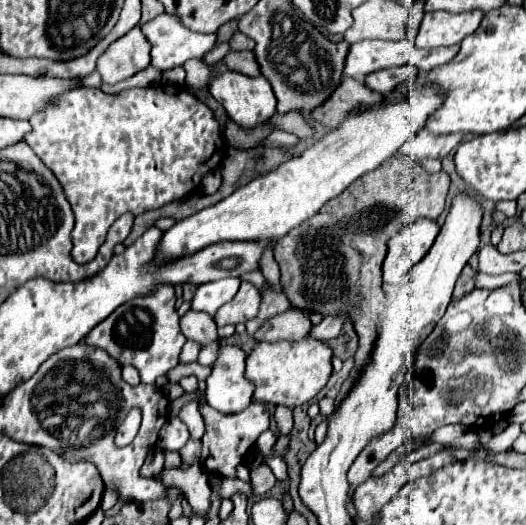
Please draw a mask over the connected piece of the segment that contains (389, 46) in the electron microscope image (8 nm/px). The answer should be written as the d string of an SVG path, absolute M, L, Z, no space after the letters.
M364 40L350 44L348 60L344 64L344 76L352 76L358 82L382 68L402 66L404 64L404 40L388 42L388 40Z

